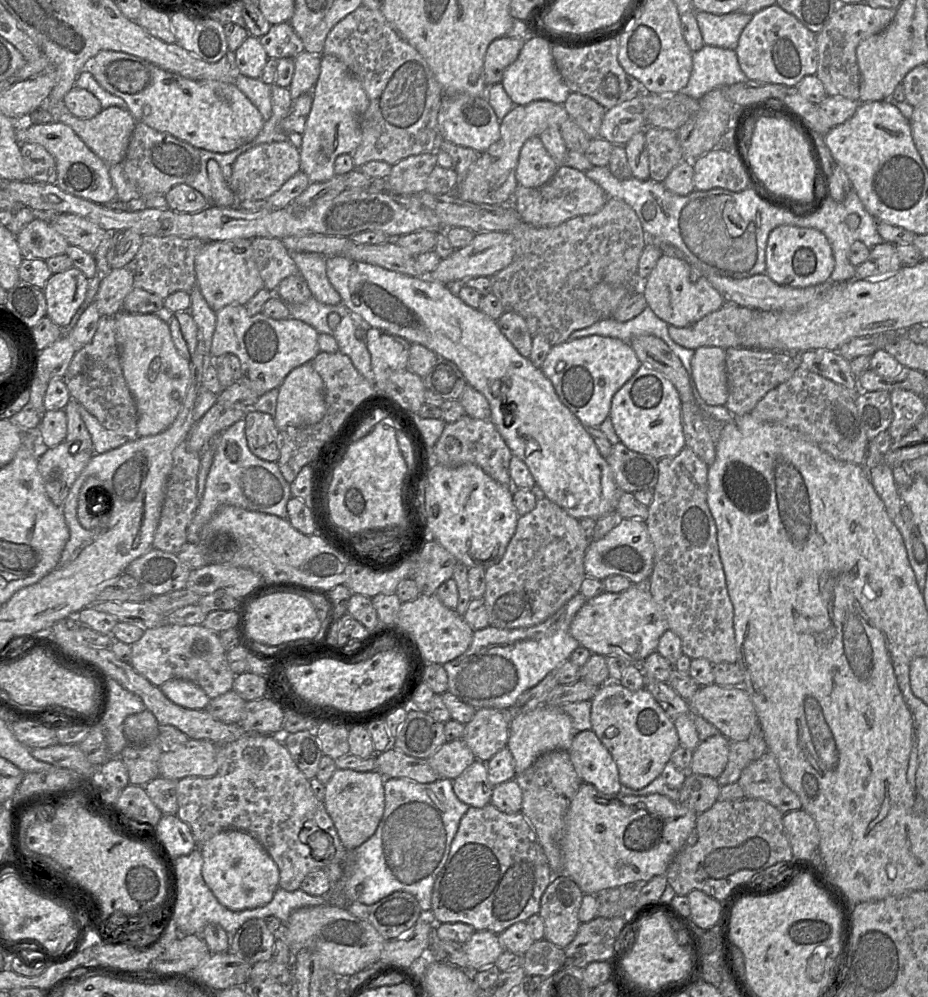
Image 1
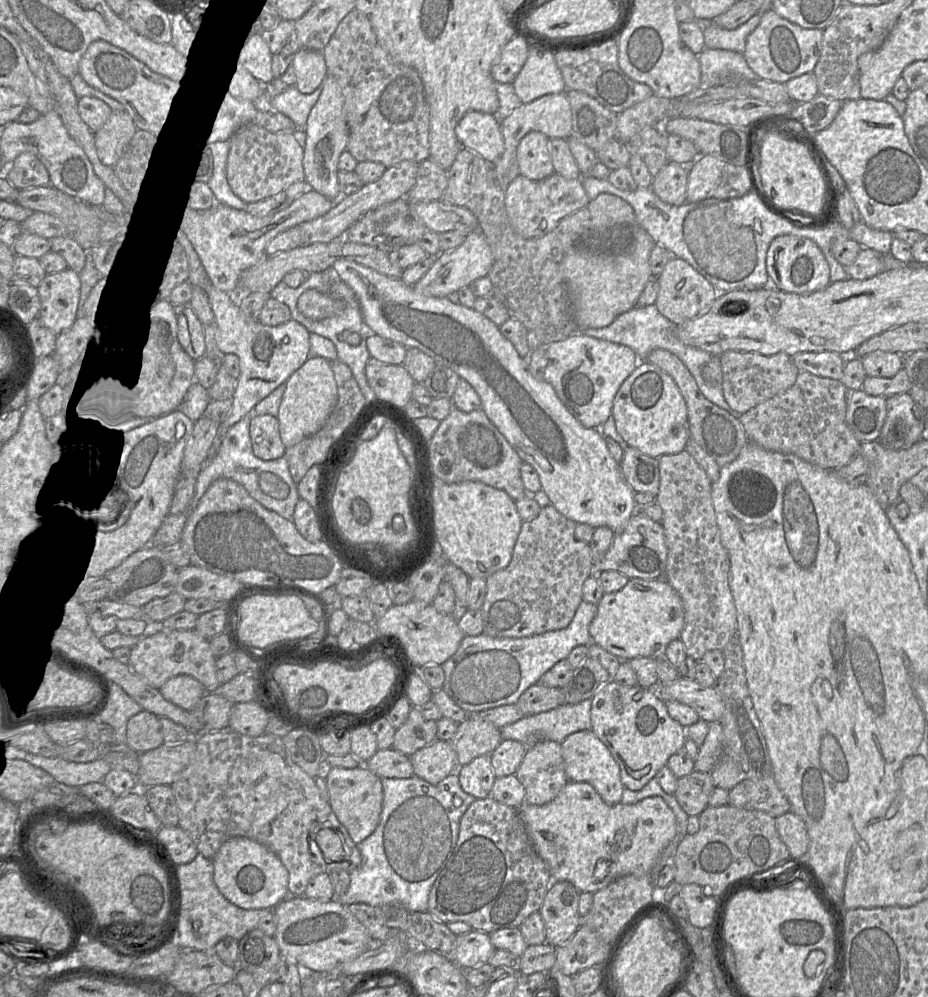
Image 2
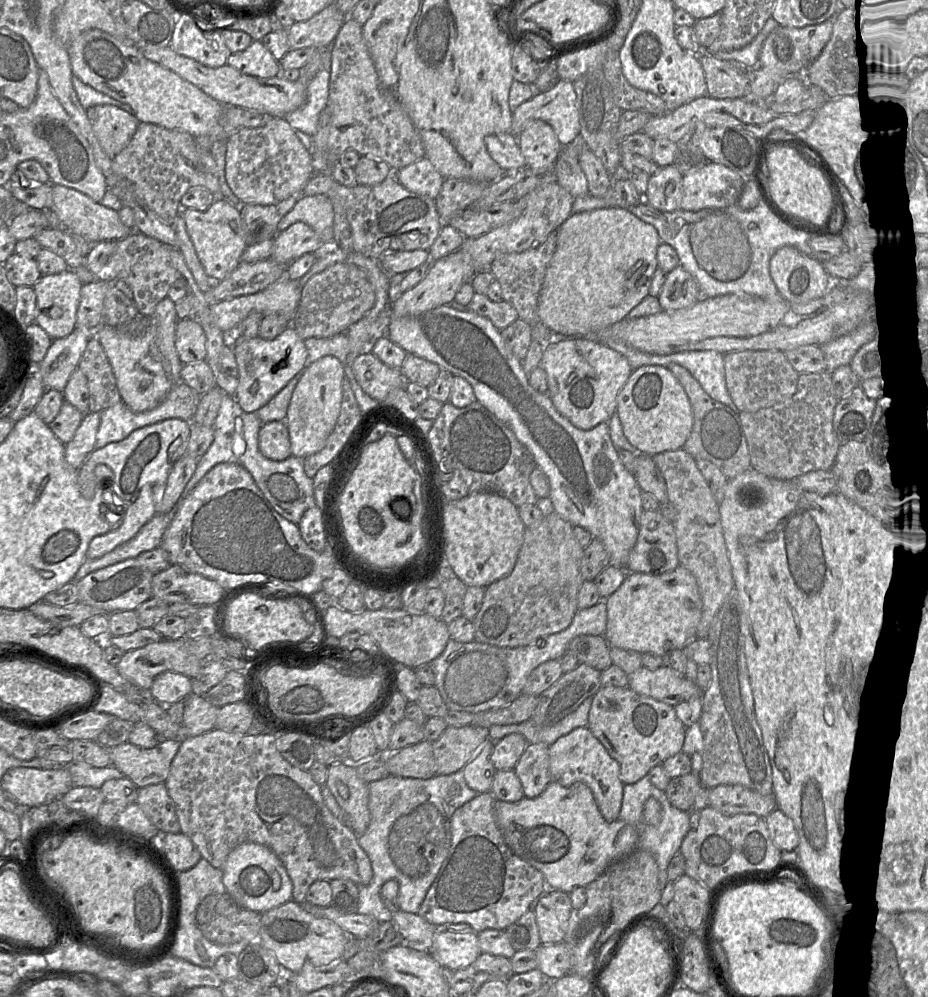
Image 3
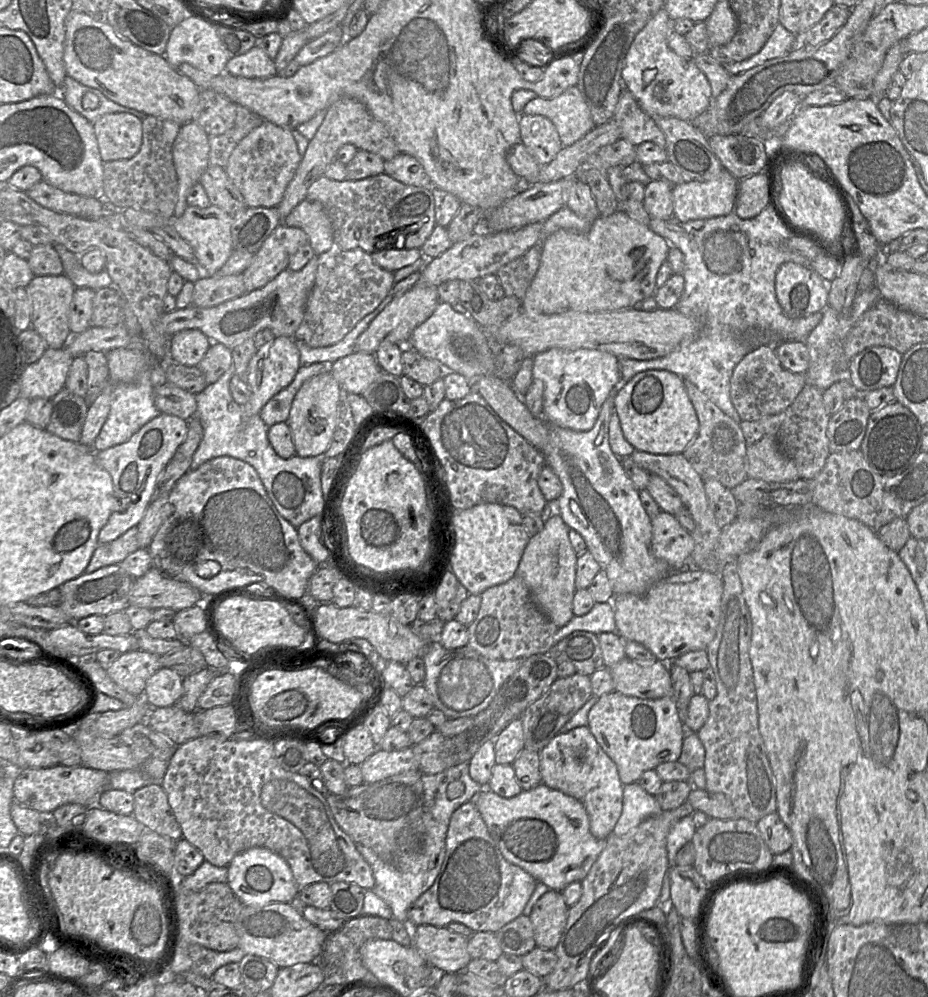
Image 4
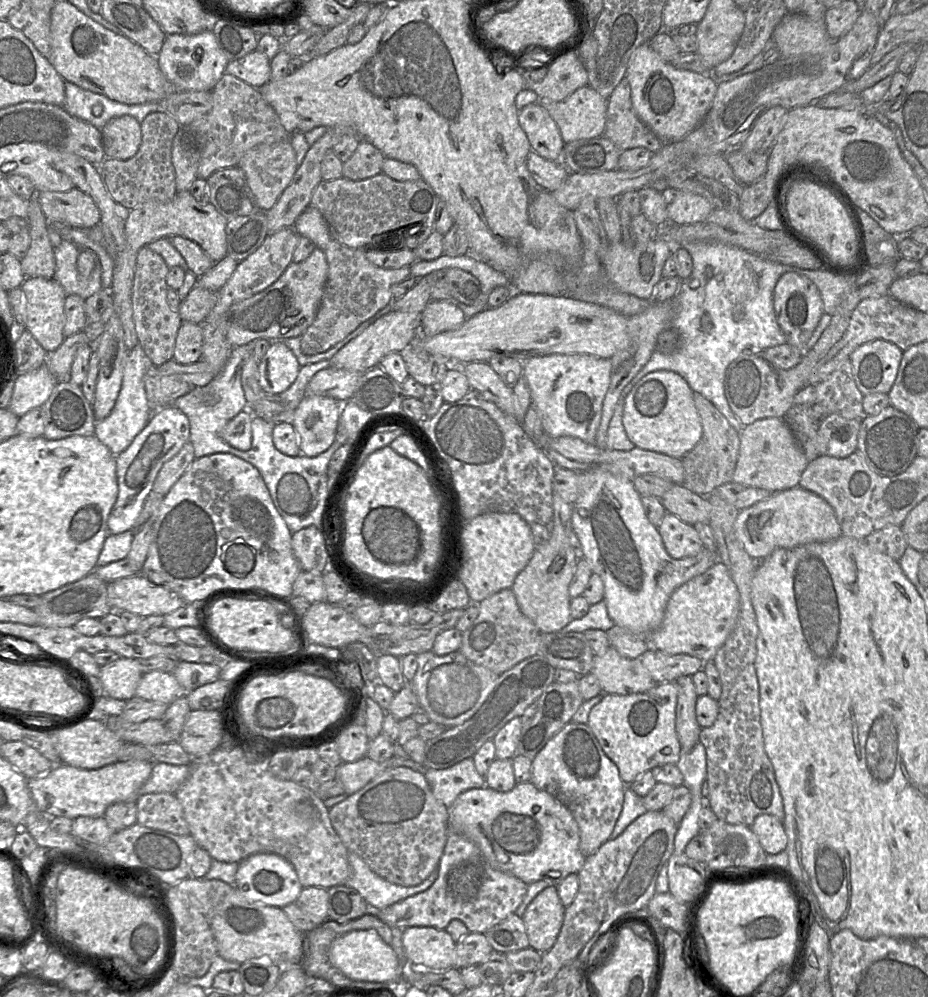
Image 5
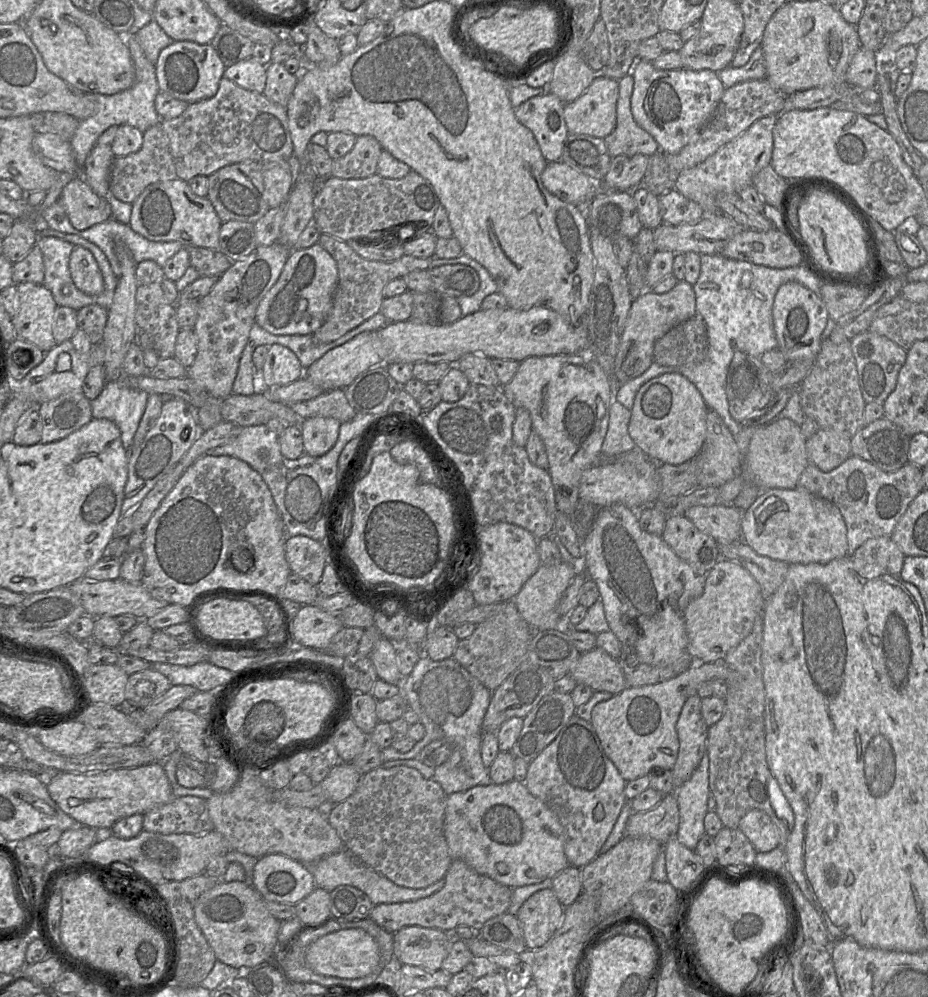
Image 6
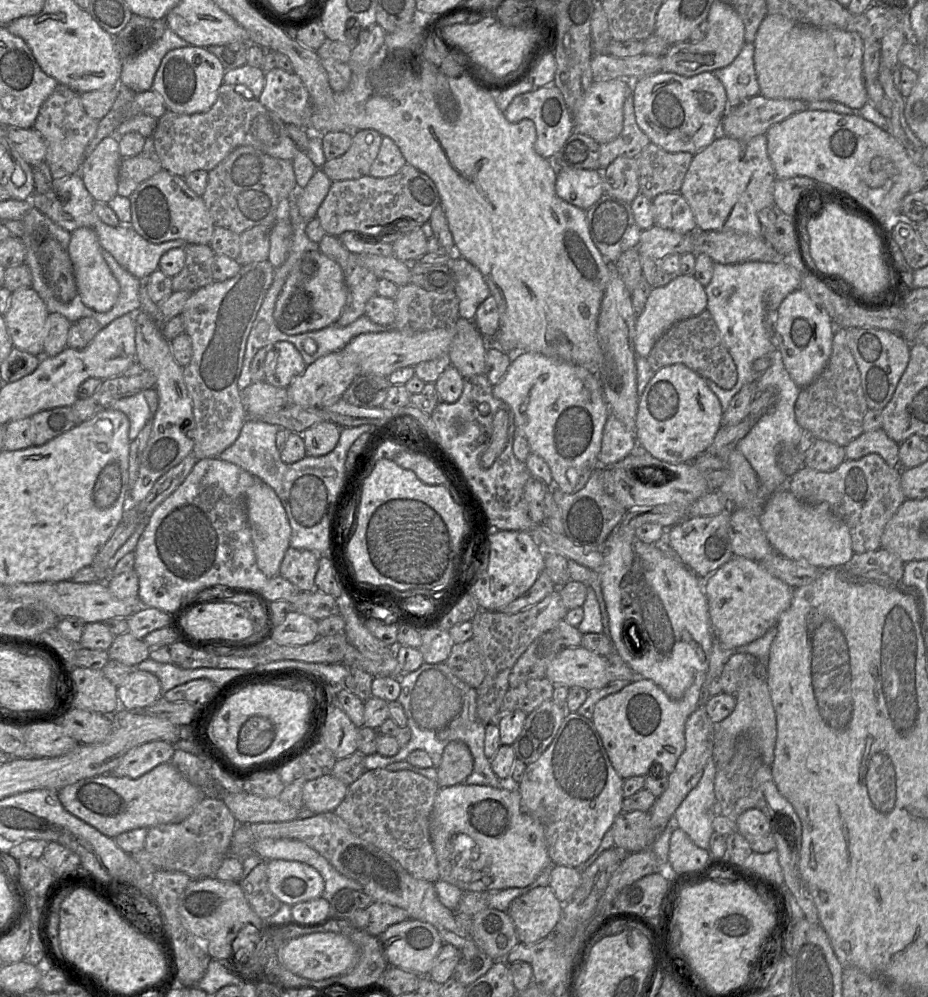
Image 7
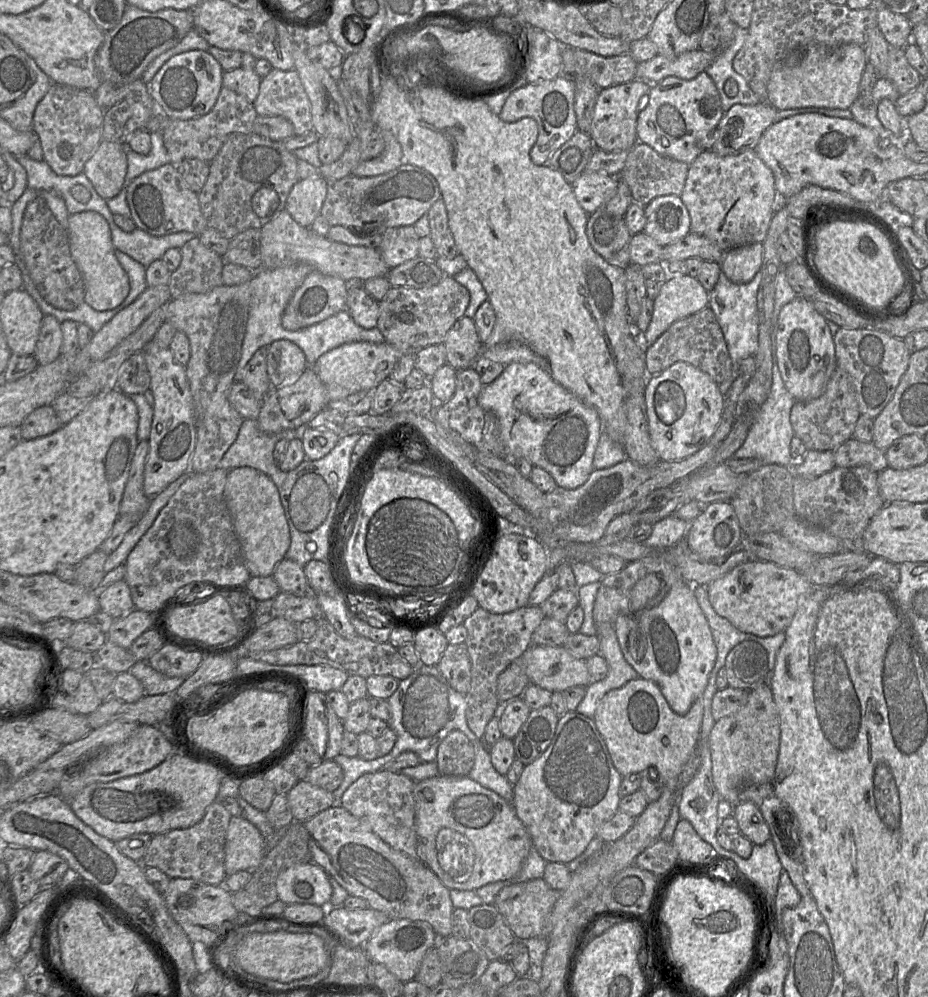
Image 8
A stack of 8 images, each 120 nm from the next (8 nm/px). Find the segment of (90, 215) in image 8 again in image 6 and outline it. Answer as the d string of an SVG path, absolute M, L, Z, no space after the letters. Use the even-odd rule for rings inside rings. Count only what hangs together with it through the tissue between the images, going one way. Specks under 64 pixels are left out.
M74 246L69 259L69 270L75 286L88 295L103 291L103 277L93 254L81 246Z

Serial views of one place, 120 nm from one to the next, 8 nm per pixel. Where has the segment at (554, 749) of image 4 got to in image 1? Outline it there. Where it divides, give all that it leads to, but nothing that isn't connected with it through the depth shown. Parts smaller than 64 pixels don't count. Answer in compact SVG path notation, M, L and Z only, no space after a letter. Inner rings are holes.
M592 730L575 735L567 751L576 773L602 795L620 793L619 772L612 755Z

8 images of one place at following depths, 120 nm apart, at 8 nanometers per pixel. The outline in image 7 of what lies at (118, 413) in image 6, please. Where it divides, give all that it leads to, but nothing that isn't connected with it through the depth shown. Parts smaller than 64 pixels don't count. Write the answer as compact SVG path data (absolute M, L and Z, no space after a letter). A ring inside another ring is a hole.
M143 392L112 401L108 408L121 411L128 417L130 441L135 440L141 429L153 416Z

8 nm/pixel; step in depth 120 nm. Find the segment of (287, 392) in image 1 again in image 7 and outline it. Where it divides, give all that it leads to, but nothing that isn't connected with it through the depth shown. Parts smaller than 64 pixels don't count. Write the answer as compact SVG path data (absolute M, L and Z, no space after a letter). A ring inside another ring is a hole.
M333 422L317 423L302 433L307 455L319 457L330 453L337 445L341 427Z

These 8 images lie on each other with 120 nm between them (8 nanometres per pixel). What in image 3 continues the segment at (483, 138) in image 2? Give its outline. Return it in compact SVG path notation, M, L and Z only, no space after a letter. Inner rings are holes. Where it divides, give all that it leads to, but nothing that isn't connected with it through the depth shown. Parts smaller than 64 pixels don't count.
M512 133L488 135L484 139L487 151L504 172L516 172L526 168L517 137Z

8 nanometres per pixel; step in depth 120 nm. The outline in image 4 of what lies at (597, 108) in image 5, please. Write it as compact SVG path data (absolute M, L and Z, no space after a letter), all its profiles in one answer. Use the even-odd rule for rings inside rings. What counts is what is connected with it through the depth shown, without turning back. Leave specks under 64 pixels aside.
M577 86L569 87L553 99L536 97L526 104L522 114L542 115L550 119L564 147L571 146L596 126Z

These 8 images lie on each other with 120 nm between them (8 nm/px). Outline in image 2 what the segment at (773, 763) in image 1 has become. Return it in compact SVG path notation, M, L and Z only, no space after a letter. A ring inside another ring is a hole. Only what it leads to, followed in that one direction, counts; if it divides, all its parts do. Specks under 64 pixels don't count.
M772 775L761 779L746 779L738 783L729 790L728 805L760 810L774 818L790 811L790 803Z

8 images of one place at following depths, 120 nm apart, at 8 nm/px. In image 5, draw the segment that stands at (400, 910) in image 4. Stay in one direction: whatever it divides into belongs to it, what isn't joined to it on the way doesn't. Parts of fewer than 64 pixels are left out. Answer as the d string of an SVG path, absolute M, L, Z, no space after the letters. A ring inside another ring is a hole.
M467 758L447 769L428 769L424 773L434 796L450 809L463 792L488 787L476 768L473 758ZM348 853L351 875L345 886L355 889L367 902L367 911L376 912L406 898L428 890L439 876L439 865L417 886L405 887L391 883L376 874L356 853Z

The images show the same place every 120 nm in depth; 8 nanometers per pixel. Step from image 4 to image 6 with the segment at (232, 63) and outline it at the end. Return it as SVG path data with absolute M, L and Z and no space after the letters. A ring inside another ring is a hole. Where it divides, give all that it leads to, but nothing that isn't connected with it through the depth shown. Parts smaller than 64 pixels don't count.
M249 57L226 67L223 77L244 89L263 93L267 80L266 66Z

